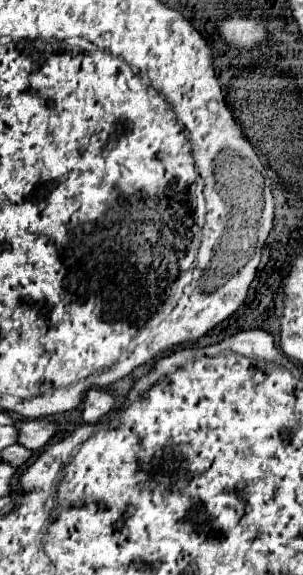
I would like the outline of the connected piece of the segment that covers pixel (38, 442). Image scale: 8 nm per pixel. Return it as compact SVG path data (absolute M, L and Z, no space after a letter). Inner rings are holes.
M22 420L18 424L20 430L20 444L24 444L30 450L42 450L52 440L52 436L58 430L56 422L50 420Z

